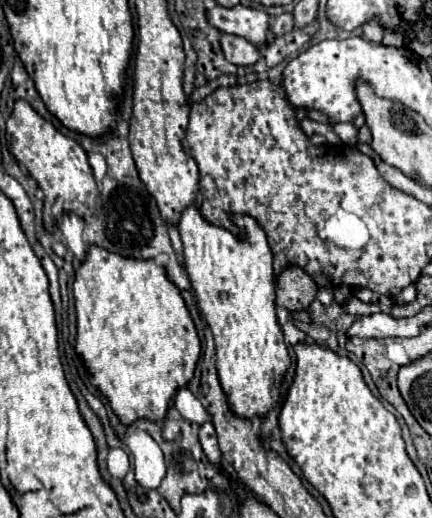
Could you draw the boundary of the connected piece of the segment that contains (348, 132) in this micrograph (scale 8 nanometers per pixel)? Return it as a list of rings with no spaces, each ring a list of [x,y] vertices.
[[[336,123],[336,125],[334,125],[334,131],[336,131],[336,135],[340,137],[342,143],[346,143],[346,145],[356,145],[358,129],[356,129],[352,123]]]

